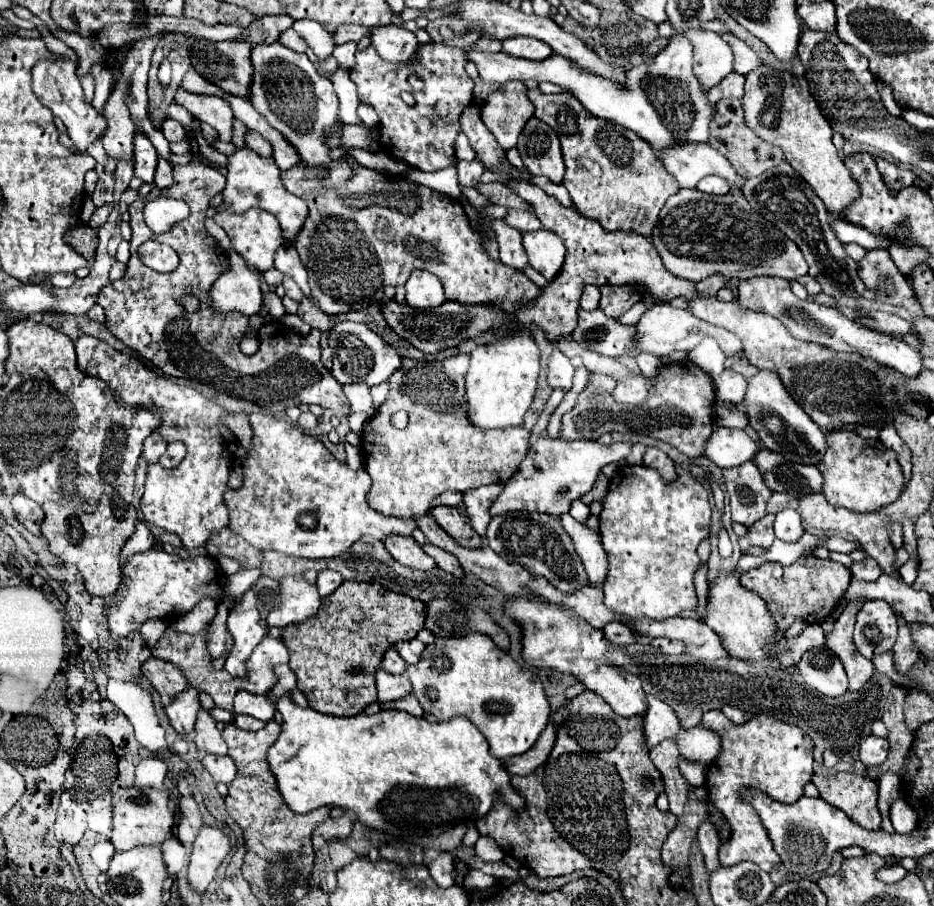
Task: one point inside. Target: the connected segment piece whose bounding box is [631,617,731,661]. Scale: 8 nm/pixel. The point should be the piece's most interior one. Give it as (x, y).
(701, 642)

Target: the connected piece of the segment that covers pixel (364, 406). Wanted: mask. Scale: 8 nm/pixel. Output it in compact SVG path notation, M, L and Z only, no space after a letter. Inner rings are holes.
M351 383L351 385L343 385L343 391L345 391L347 399L351 401L353 413L371 411L373 399L371 399L371 393L369 393L367 385L363 385L363 383Z

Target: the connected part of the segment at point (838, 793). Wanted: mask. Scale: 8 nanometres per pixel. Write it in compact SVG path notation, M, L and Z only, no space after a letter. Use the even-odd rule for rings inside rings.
M853 773L813 775L821 799L841 809L863 829L881 829L881 813L877 807L877 781Z

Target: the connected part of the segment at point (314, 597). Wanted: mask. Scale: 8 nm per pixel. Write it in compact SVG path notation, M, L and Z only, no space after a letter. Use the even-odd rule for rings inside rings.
M300 575L282 578L278 593L281 595L281 601L277 607L271 609L267 617L267 623L271 627L285 629L291 623L315 615L321 607L316 585L306 582Z

